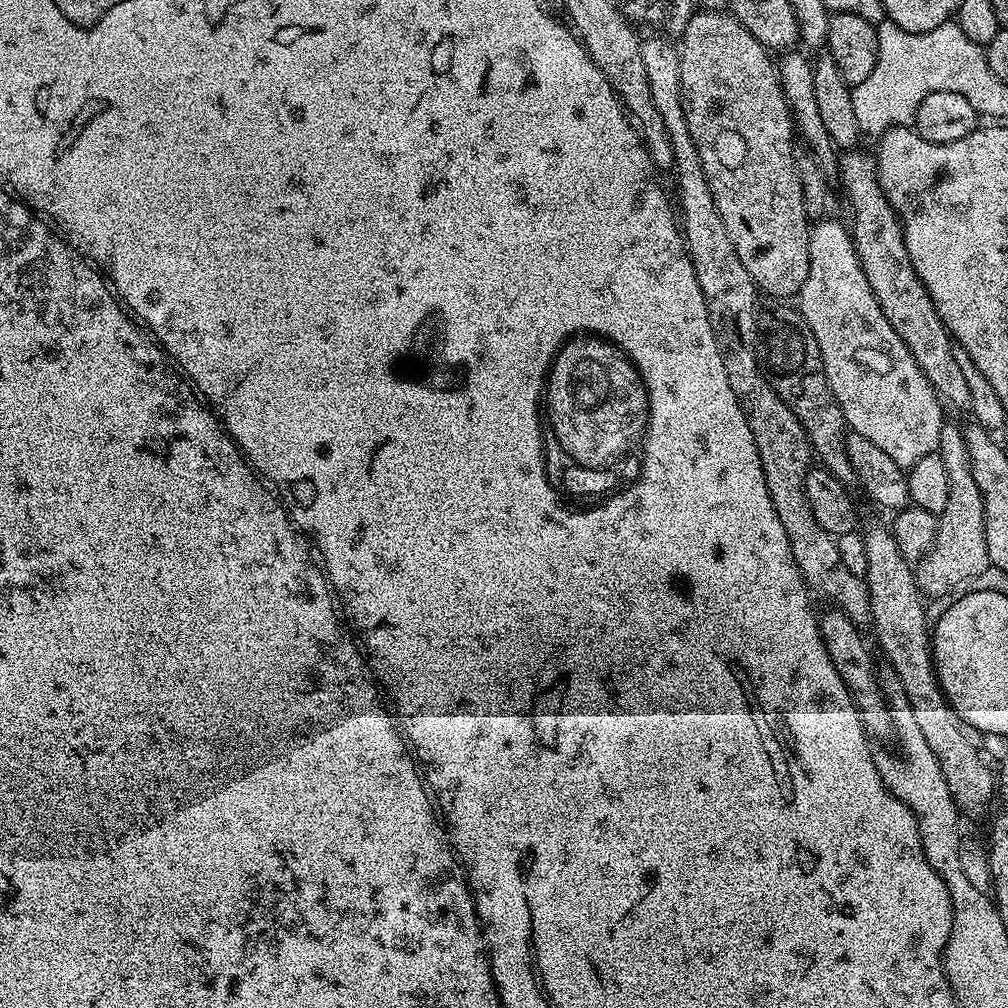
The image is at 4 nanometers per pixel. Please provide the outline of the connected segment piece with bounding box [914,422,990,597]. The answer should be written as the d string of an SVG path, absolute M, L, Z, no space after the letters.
M952 422L945 423L940 435L938 449L942 458L944 473L948 479L948 497L946 510L938 513L936 541L930 550L915 565L914 579L925 597L944 596L947 592L955 593L971 585L990 565L986 546L986 526L984 525L983 496L974 480L964 433Z

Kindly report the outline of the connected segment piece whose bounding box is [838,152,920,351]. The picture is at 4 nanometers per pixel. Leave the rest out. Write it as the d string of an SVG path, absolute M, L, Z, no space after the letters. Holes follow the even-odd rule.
M857 152L847 153L845 159L841 159L838 166L838 174L844 184L844 188L850 198L850 202L856 214L856 230L858 241L856 244L857 253L860 258L860 265L866 274L866 282L872 280L872 276L876 276L876 280L872 280L870 290L874 292L878 302L886 318L894 326L894 330L906 342L906 346L910 351L914 350L912 338L910 338L910 330L904 328L894 322L894 314L890 314L888 308L888 300L890 294L894 292L892 282L918 282L918 274L914 270L914 266L908 257L906 250L906 242L904 241L904 232L900 228L900 221L896 219L896 213L889 206L887 198L881 189L879 176L876 172L875 161L868 155L856 154ZM879 292L884 292L884 296L878 295Z

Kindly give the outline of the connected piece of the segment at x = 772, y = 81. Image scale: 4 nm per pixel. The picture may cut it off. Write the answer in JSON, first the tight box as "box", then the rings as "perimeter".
{"box":[679,10,810,297],"perimeter":[[[700,10],[700,11],[697,11],[697,12],[696,12],[696,13],[695,13],[695,15],[693,15],[693,17],[692,17],[692,19],[691,19],[691,20],[689,20],[689,21],[688,21],[688,26],[687,26],[687,28],[685,28],[685,29],[684,29],[684,31],[683,31],[683,33],[682,33],[682,39],[684,39],[684,52],[683,52],[683,48],[682,48],[682,53],[681,53],[681,54],[680,54],[680,55],[679,55],[679,57],[680,57],[680,89],[681,89],[681,90],[682,90],[682,94],[683,94],[683,95],[684,95],[684,113],[685,113],[685,114],[686,114],[686,122],[687,122],[687,123],[688,123],[688,125],[689,125],[689,126],[690,126],[690,138],[694,138],[694,146],[698,146],[698,158],[702,158],[702,170],[703,170],[703,171],[704,171],[704,173],[705,173],[705,174],[706,174],[706,182],[707,182],[707,183],[708,183],[708,185],[709,185],[709,186],[710,186],[710,194],[714,194],[714,206],[718,206],[718,214],[722,214],[722,223],[723,223],[723,224],[724,224],[724,225],[725,225],[725,226],[726,226],[726,234],[730,234],[730,242],[734,242],[734,250],[738,250],[738,258],[742,258],[742,266],[746,266],[746,274],[750,274],[750,278],[751,278],[751,279],[752,279],[752,281],[753,281],[753,282],[754,282],[754,283],[755,283],[755,284],[756,284],[756,286],[757,286],[757,289],[759,289],[759,291],[760,291],[760,292],[761,292],[761,293],[763,293],[763,295],[764,295],[764,292],[765,292],[765,294],[766,294],[766,295],[768,295],[768,296],[792,296],[792,297],[795,297],[795,296],[796,296],[796,295],[797,295],[797,293],[799,293],[799,290],[800,290],[800,287],[802,287],[802,286],[803,286],[803,285],[804,285],[804,283],[805,283],[805,282],[806,282],[806,274],[807,274],[807,273],[808,273],[808,271],[809,271],[809,270],[810,270],[810,246],[809,246],[809,245],[808,245],[808,233],[809,233],[809,231],[810,231],[810,221],[809,221],[809,218],[808,218],[808,215],[807,215],[807,214],[806,214],[806,206],[805,206],[805,205],[804,205],[804,203],[803,203],[803,202],[802,202],[802,182],[801,182],[801,181],[800,181],[800,172],[799,172],[799,170],[797,170],[797,168],[796,168],[796,157],[797,157],[797,155],[798,155],[798,152],[797,152],[797,149],[796,149],[796,150],[794,150],[794,149],[792,149],[792,136],[793,136],[793,140],[794,140],[794,125],[793,125],[793,123],[792,123],[792,112],[791,112],[791,110],[790,110],[790,109],[789,109],[789,108],[788,108],[788,99],[787,99],[787,98],[786,98],[786,97],[784,97],[784,88],[783,88],[783,86],[781,86],[781,85],[780,85],[780,74],[779,74],[779,71],[778,71],[778,64],[777,64],[777,61],[776,61],[776,60],[775,60],[775,59],[773,59],[773,60],[771,60],[771,58],[770,58],[770,57],[768,57],[768,52],[769,52],[769,49],[768,49],[768,48],[767,48],[767,47],[765,47],[765,45],[763,45],[763,44],[761,44],[761,43],[760,43],[760,40],[759,40],[759,39],[758,39],[758,38],[754,38],[754,34],[750,34],[750,30],[746,30],[746,26],[742,26],[742,22],[741,22],[741,21],[740,21],[740,20],[738,20],[738,19],[736,19],[736,17],[735,17],[735,16],[733,16],[733,15],[731,15],[731,14],[725,14],[725,13],[724,13],[724,12],[706,12],[706,11],[703,11],[703,10]]]}

